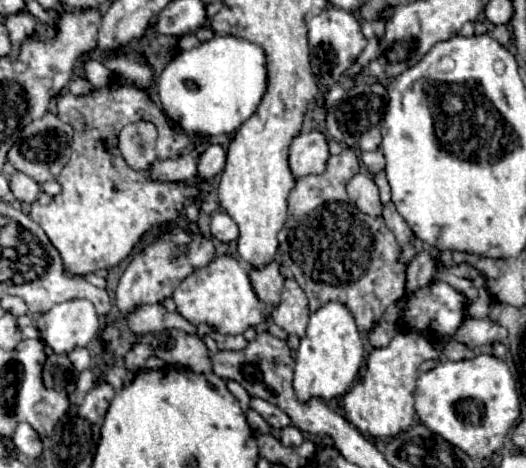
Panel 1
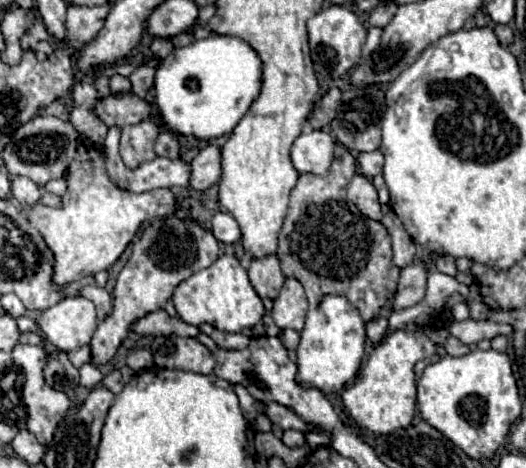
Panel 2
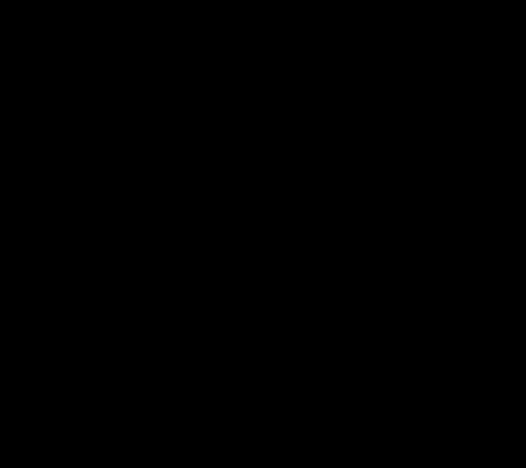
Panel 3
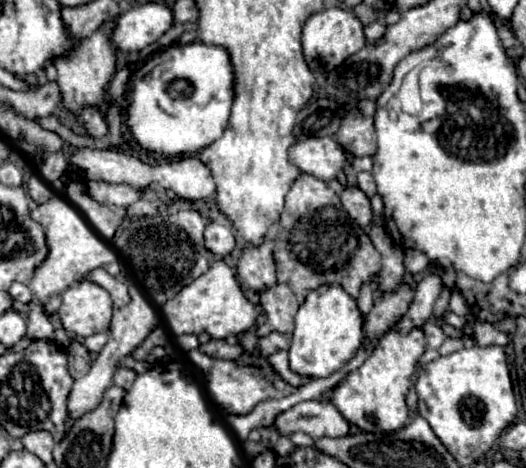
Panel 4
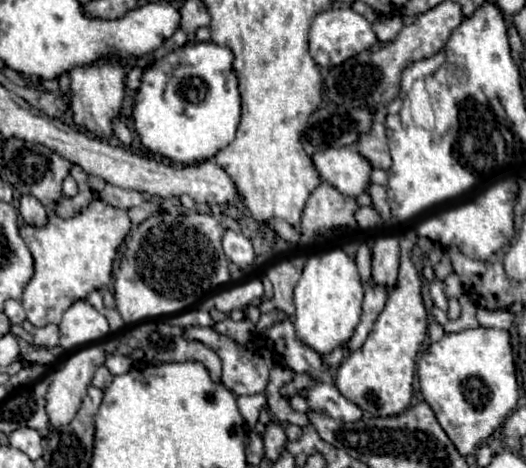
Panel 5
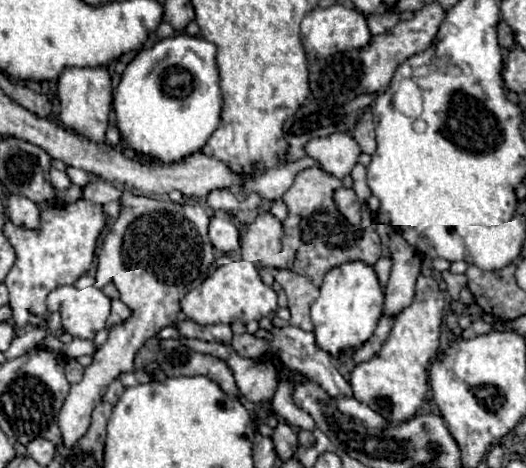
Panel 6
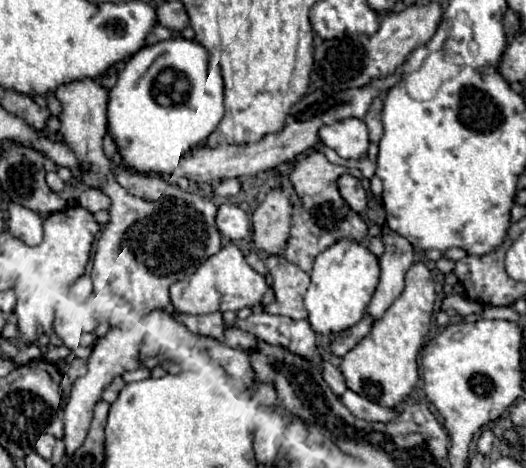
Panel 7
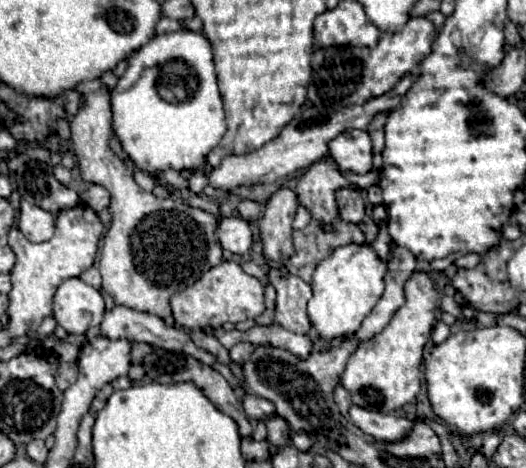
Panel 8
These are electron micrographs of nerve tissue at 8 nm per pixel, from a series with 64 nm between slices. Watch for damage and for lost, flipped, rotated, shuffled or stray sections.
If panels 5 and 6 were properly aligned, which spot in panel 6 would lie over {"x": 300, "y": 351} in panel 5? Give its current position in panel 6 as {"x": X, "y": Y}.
{"x": 314, "y": 363}

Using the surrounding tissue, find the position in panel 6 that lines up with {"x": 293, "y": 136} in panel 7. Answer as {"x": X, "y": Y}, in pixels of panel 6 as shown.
{"x": 286, "y": 149}

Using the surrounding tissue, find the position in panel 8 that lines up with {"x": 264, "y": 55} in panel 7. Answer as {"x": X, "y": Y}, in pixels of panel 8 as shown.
{"x": 265, "y": 67}

